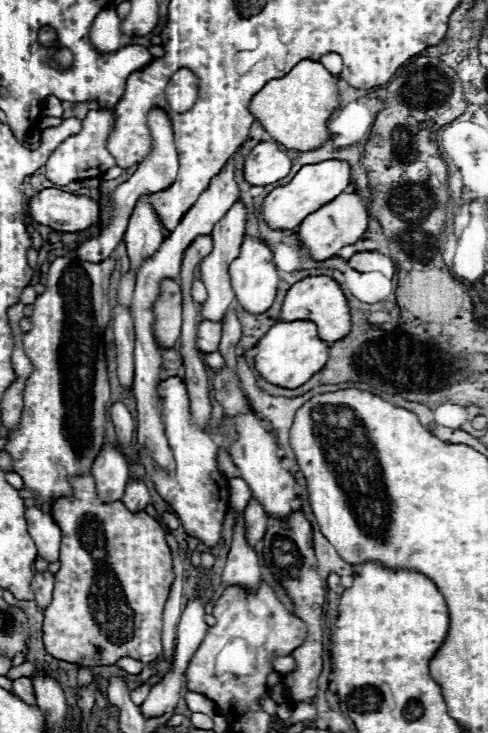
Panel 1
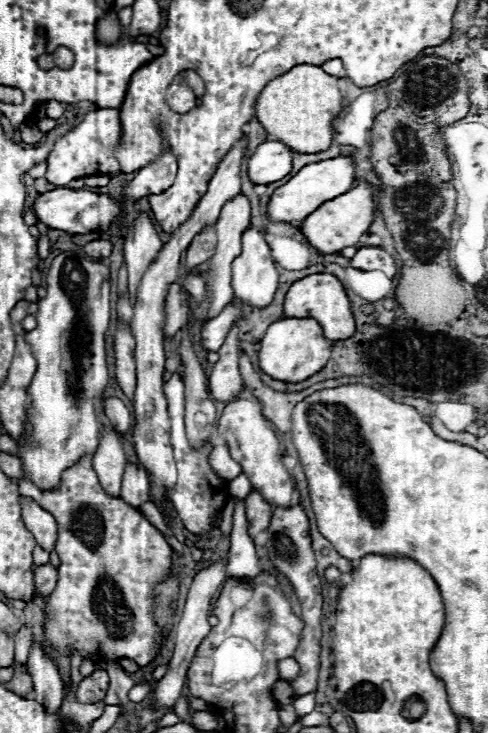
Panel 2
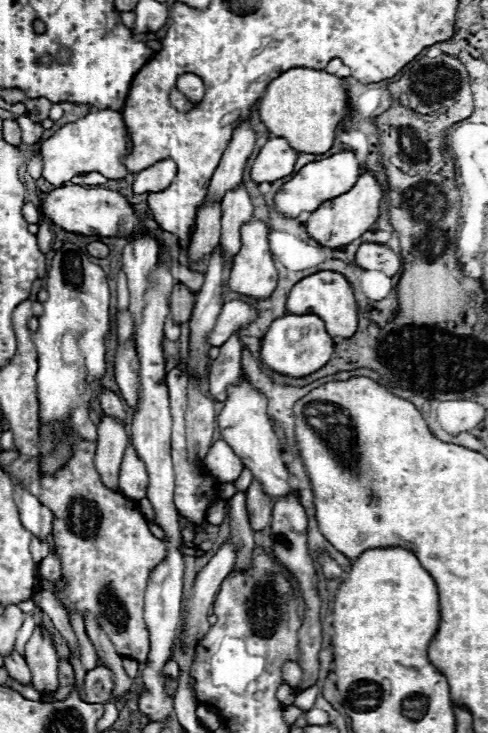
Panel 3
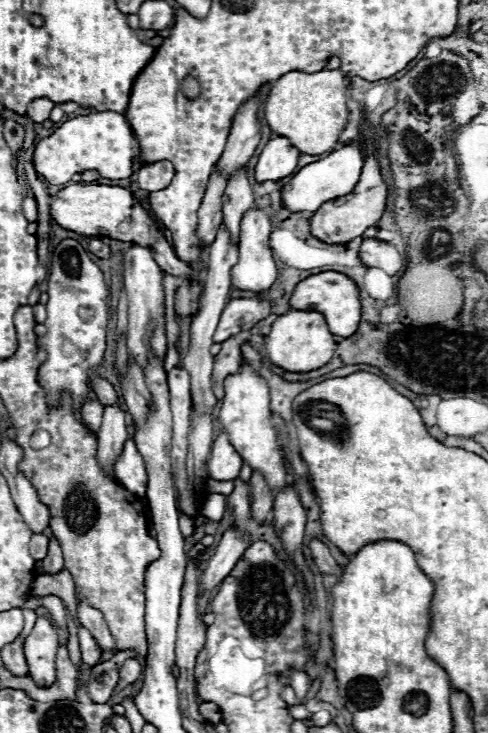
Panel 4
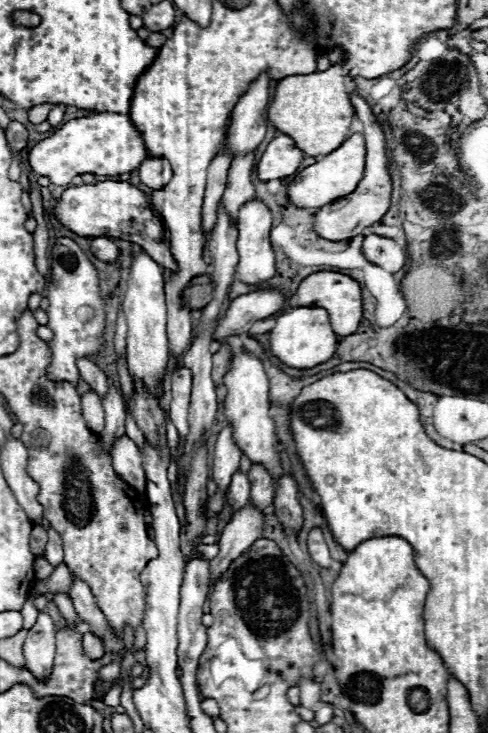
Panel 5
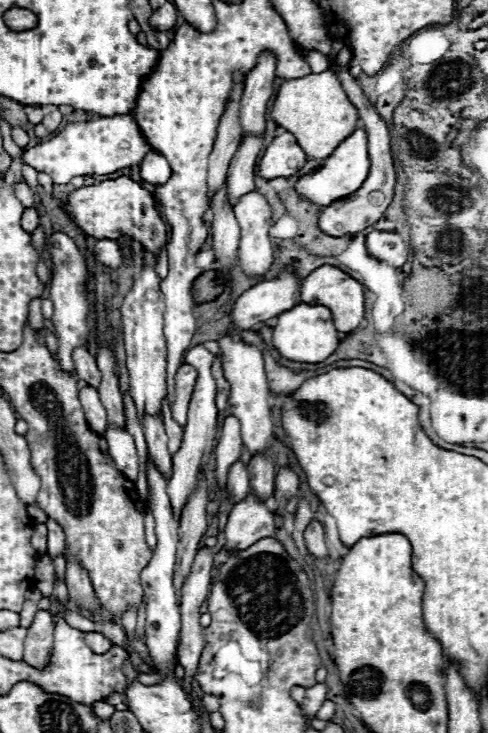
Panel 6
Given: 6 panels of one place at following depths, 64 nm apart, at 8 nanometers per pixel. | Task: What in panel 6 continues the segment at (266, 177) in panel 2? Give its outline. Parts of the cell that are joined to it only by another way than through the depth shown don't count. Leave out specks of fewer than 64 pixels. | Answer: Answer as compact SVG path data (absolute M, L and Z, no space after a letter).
M290 132L276 136L260 158L258 172L262 178L290 178L296 174L306 162L304 150L298 146L296 138Z

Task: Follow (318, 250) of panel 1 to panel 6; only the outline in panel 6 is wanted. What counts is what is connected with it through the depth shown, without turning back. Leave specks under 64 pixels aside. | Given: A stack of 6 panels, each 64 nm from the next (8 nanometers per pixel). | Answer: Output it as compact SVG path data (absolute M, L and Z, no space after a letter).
M330 58L330 62L332 62L332 68L338 70L338 76L340 76L340 80L342 80L342 86L344 86L348 98L350 98L350 102L356 106L356 110L358 110L358 114L360 114L360 120L364 122L364 130L366 130L366 134L368 134L368 156L370 156L370 172L368 172L364 184L362 184L356 192L352 192L352 194L340 198L340 200L336 200L336 202L332 202L330 206L322 208L322 212L320 212L320 218L318 218L320 230L322 230L324 234L328 234L328 236L340 238L340 236L346 236L346 234L354 236L354 234L362 232L364 228L376 224L376 222L384 216L384 212L386 212L386 208L390 206L392 196L394 196L396 172L394 172L394 164L392 164L392 156L390 156L390 136L388 136L388 128L386 128L384 120L376 114L374 106L370 104L370 100L368 100L368 98L364 96L364 92L360 90L356 78L350 76L350 72L342 72L342 70L336 66L334 58Z

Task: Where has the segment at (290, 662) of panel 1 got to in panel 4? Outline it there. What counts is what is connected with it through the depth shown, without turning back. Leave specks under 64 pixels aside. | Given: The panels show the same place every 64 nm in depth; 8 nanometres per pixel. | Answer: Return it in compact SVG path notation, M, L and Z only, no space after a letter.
M292 668L292 674L290 674L290 686L294 688L294 692L296 692L296 696L302 700L304 696L306 696L306 692L310 690L310 678L302 672L302 670L296 670L296 668Z

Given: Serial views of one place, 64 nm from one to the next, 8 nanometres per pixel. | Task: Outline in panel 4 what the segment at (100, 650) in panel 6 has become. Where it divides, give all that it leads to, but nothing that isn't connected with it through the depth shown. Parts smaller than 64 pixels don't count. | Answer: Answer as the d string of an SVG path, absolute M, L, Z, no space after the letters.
M76 624L78 626L78 638L80 638L80 650L82 650L82 662L86 666L96 666L100 662L100 648L98 644L94 642L94 638L90 636L90 632L82 626L82 624Z

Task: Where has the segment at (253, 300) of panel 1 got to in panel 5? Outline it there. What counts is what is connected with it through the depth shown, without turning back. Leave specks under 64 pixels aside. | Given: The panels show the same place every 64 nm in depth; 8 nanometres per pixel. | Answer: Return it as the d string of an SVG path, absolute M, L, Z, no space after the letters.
M252 200L248 204L244 204L238 212L238 252L240 252L240 262L236 266L236 276L240 282L250 284L250 286L264 286L274 274L276 274L276 266L274 266L274 250L270 246L268 234L272 228L272 216L270 210L260 202L260 200Z

